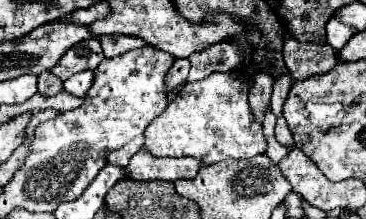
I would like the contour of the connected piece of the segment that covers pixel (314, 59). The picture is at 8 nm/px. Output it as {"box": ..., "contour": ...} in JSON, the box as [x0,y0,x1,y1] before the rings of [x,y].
{"box":[282,38,339,80],"contour":[[[288,38],[282,56],[290,72],[294,72],[296,80],[304,80],[308,76],[328,72],[339,62],[338,52],[322,40],[300,42],[296,38]]]}

